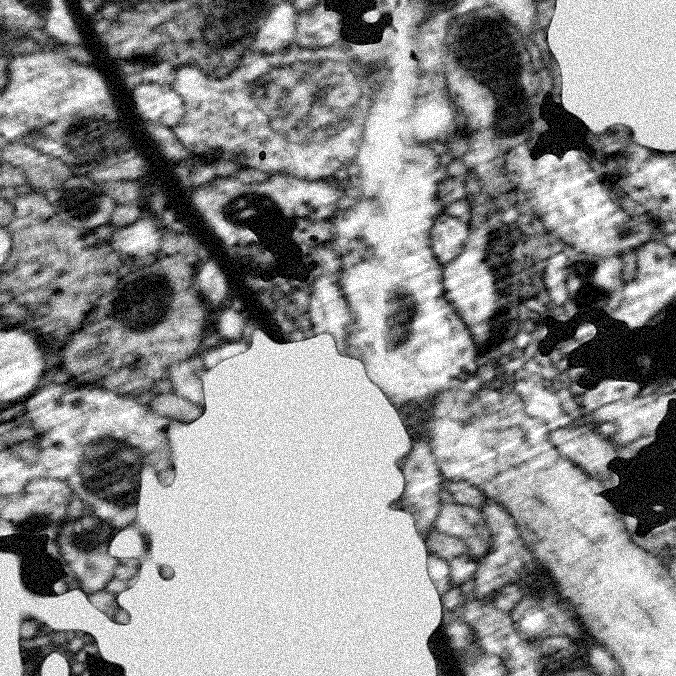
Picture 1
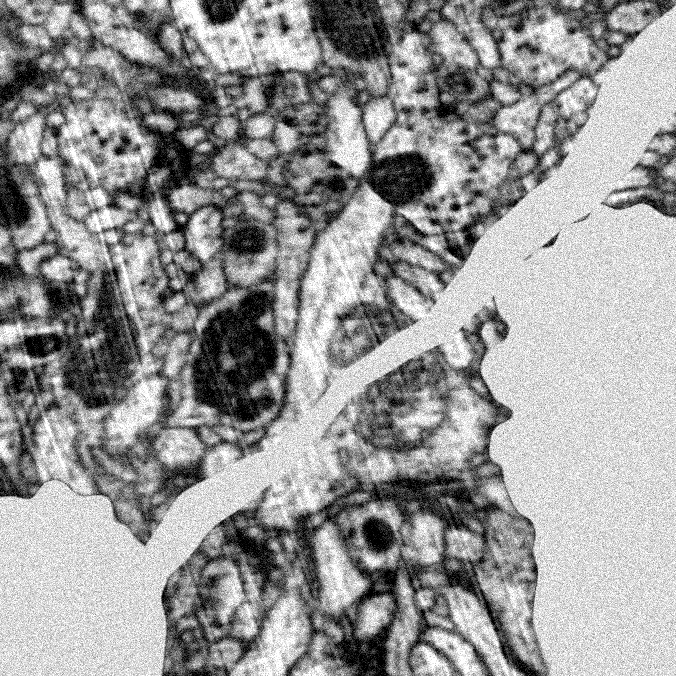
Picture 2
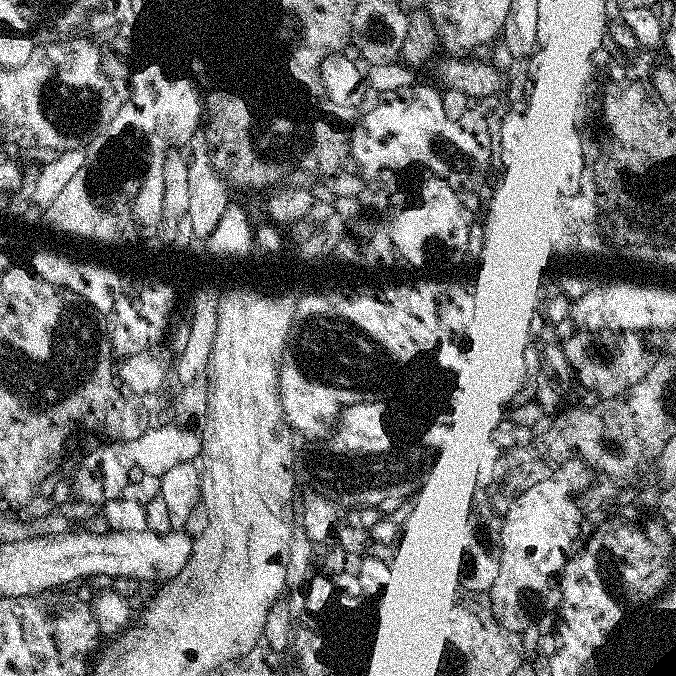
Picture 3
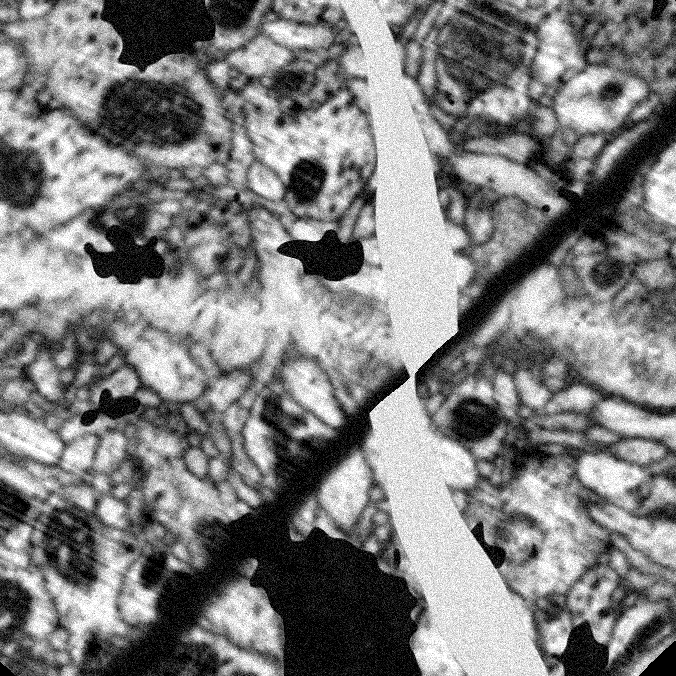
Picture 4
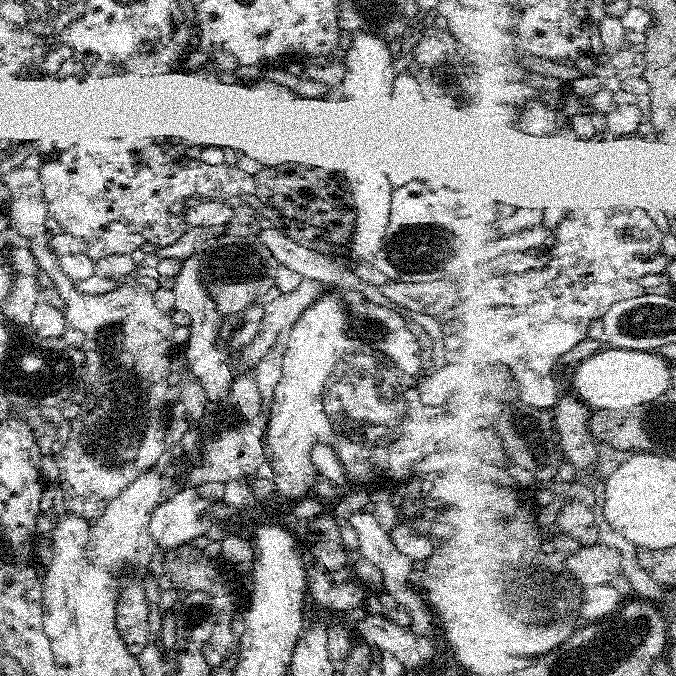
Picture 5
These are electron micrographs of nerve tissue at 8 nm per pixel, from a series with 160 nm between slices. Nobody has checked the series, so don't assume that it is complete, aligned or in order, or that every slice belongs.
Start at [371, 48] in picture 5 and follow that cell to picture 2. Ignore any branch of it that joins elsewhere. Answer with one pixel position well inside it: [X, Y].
[381, 407]

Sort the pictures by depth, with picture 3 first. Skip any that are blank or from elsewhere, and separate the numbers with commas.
3, 1, 4, 2, 5

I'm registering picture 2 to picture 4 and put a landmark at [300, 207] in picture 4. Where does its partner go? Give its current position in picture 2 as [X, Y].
[382, 178]

